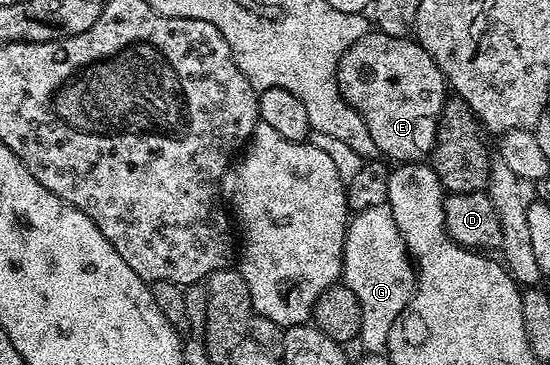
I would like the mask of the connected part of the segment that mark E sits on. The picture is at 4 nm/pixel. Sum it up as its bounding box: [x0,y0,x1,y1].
[339,29,447,163]

